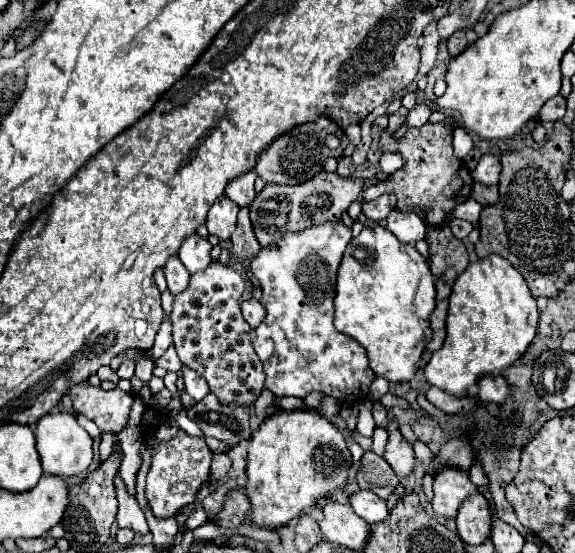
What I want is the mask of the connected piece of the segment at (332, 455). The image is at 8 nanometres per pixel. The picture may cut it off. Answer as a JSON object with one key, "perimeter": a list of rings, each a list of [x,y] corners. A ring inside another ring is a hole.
{"perimeter":[[[301,408],[267,416],[249,440],[245,490],[251,500],[251,526],[273,530],[299,518],[303,508],[325,500],[329,492],[343,488],[347,484],[349,468],[351,454],[343,434],[319,412]]]}

